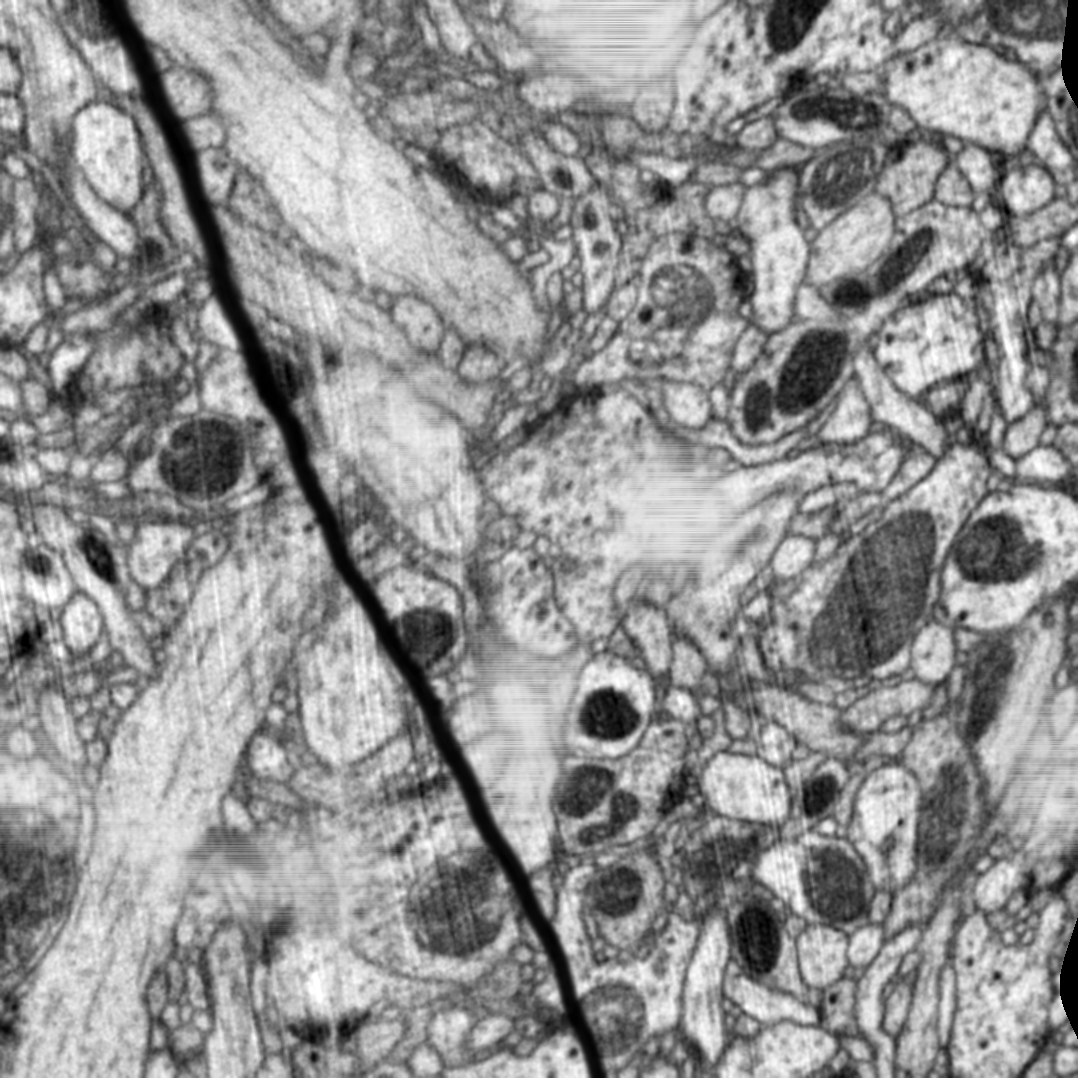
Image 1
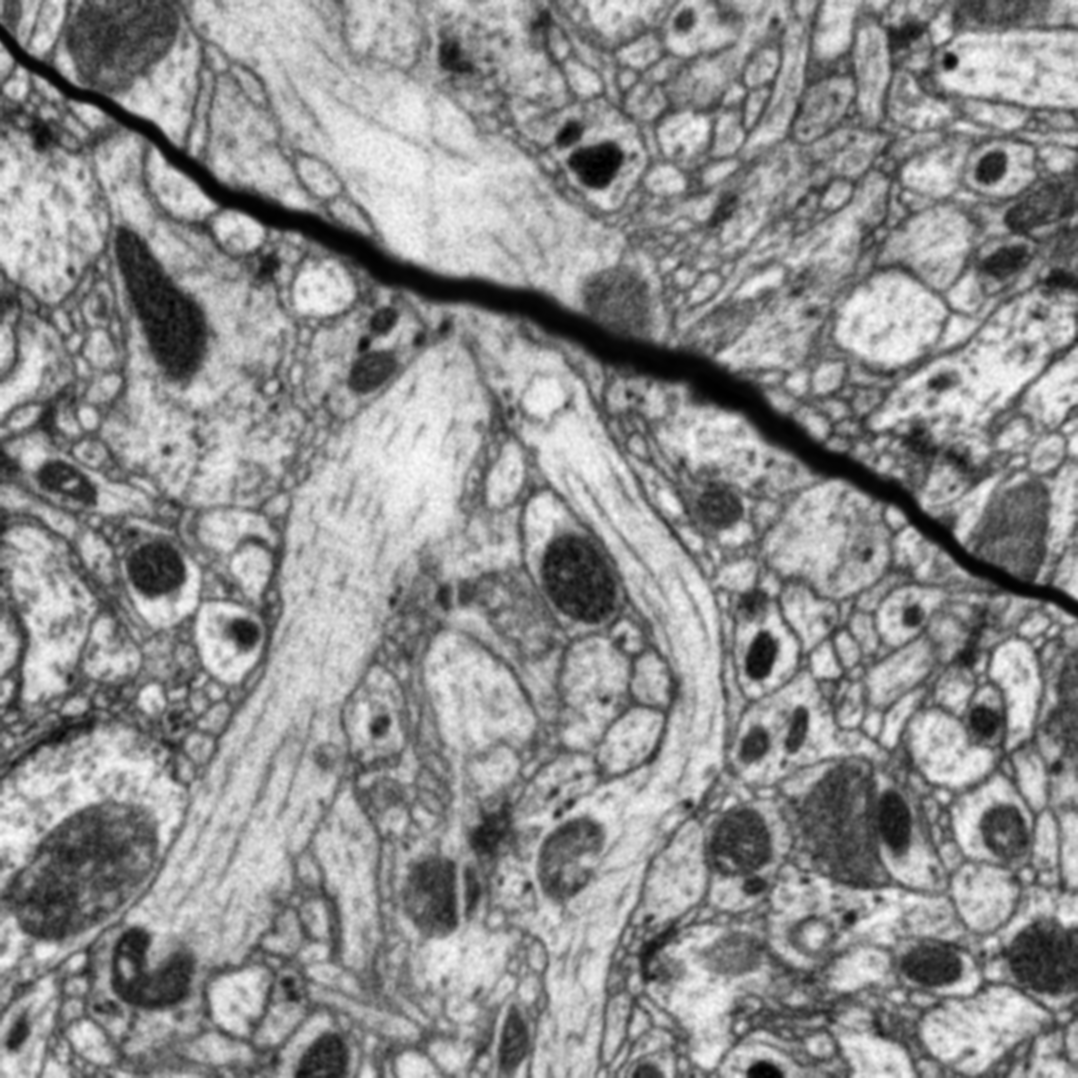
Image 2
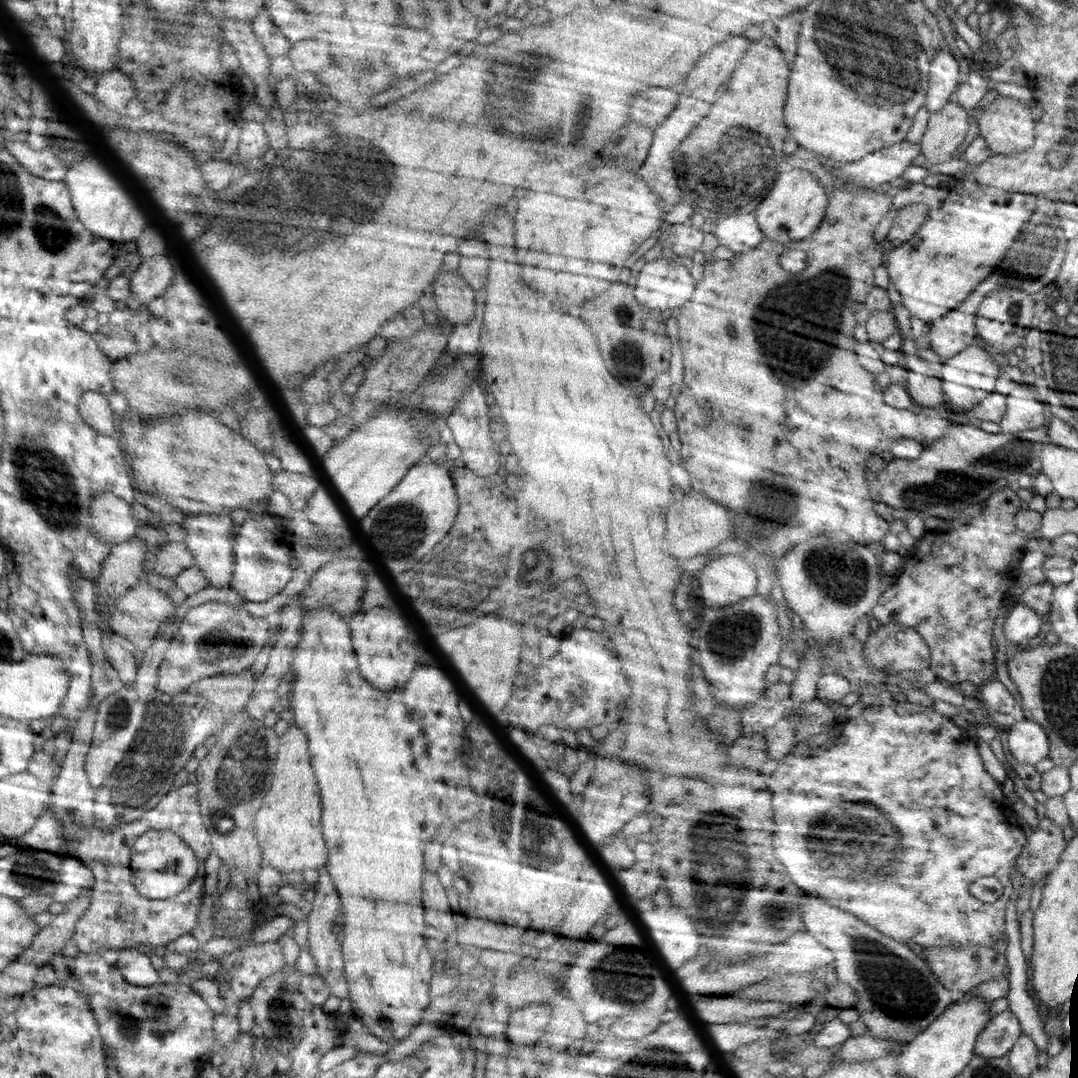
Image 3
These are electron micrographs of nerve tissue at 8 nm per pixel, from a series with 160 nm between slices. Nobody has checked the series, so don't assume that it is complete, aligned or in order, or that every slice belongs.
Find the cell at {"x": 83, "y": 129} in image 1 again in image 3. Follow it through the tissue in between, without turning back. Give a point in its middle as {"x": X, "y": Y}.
{"x": 795, "y": 205}

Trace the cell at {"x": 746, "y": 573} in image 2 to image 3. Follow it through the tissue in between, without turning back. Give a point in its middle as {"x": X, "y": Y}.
{"x": 295, "y": 487}

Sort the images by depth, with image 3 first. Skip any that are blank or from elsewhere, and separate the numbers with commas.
3, 2, 1

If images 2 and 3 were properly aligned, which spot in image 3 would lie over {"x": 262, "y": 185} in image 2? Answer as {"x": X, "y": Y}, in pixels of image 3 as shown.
{"x": 723, "y": 134}

